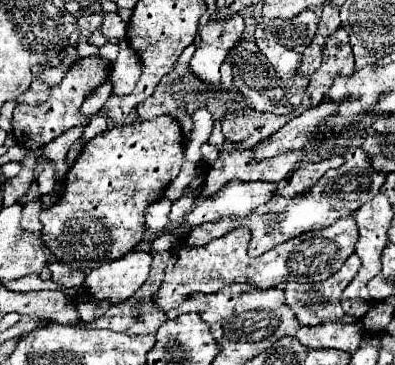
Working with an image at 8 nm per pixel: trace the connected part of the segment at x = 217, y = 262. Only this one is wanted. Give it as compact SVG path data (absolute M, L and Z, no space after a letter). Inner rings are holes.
M345 217L333 223L331 227L301 233L279 247L263 253L261 257L250 257L248 245L251 239L251 231L246 227L237 228L221 239L213 239L201 247L189 247L189 245L177 245L171 253L171 259L165 269L165 277L157 293L151 297L159 311L171 311L177 305L181 305L189 293L201 291L201 293L217 293L221 287L229 283L249 283L259 289L267 287L279 287L287 281L297 283L319 283L329 279L333 273L341 269L345 259L355 251L355 243L359 237L359 229L355 223L355 217ZM240 242L244 242L244 251ZM231 253L231 255L229 255Z

